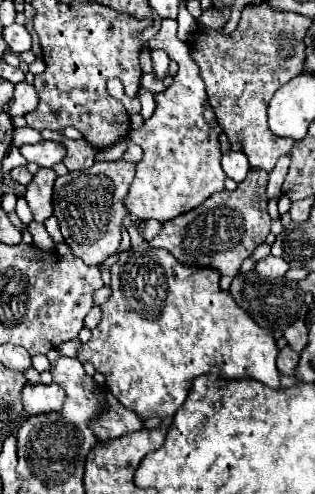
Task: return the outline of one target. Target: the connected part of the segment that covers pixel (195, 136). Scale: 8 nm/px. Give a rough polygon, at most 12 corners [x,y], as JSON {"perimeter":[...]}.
{"perimeter":[[163,18],[149,49],[178,64],[134,143],[124,203],[166,223],[224,191],[218,123]]}

